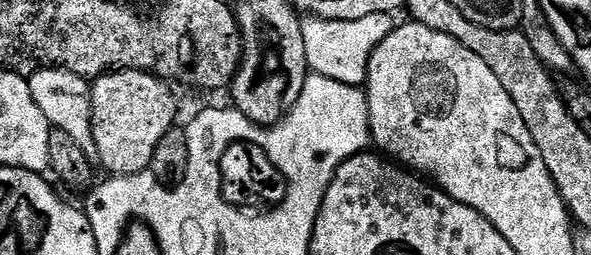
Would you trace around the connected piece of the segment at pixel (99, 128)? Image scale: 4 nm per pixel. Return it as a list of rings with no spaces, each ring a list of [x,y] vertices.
[[[110,71],[108,75],[101,75],[99,78],[92,80],[91,83],[91,105],[93,106],[93,140],[95,141],[95,155],[101,163],[106,167],[110,176],[115,175],[131,175],[134,177],[140,176],[140,171],[143,173],[149,171],[151,165],[151,157],[155,157],[155,148],[159,146],[159,141],[163,141],[168,131],[178,122],[177,119],[177,99],[173,96],[174,88],[170,86],[166,80],[157,78],[156,75],[147,71]]]

